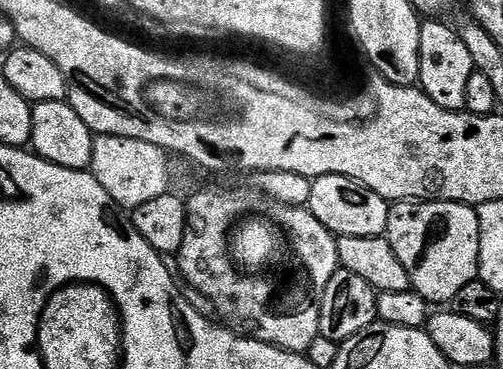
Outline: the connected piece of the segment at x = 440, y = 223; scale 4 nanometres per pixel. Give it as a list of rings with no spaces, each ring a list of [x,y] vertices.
[[[416,200],[392,203],[383,237],[407,270],[410,287],[424,302],[452,303],[464,285],[478,281],[479,216],[472,206],[463,202]]]

